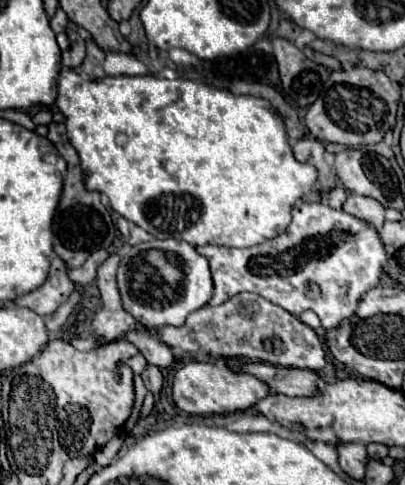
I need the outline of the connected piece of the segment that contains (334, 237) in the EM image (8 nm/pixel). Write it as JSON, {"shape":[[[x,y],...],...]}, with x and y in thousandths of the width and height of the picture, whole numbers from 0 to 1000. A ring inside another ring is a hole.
{"shape":[[[731,416],[711,474],[642,507],[543,511],[509,503],[484,515],[514,532],[528,573],[528,610],[514,627],[538,631],[593,602],[622,602],[726,652],[751,639],[780,643],[805,680],[830,676],[884,639],[894,610],[938,586],[958,536],[923,466],[795,416]]]}

